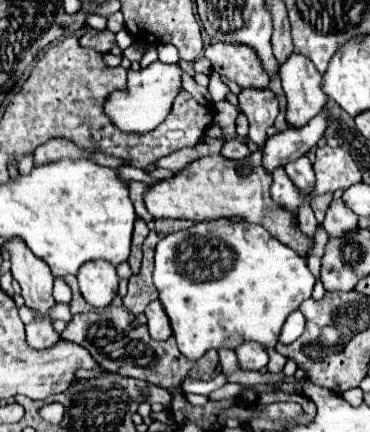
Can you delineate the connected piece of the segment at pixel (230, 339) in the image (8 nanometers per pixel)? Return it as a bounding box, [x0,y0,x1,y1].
[154,221,316,373]

